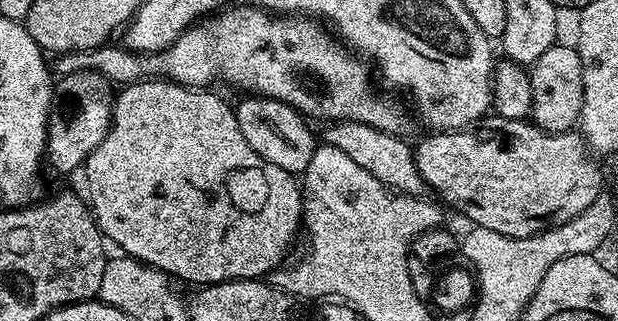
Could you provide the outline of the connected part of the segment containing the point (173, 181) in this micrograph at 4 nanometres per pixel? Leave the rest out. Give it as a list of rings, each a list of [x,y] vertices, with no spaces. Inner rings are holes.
[[[145,80],[142,82],[134,82],[123,87],[124,90],[115,95],[112,103],[112,125],[108,127],[106,136],[102,140],[102,144],[98,144],[98,148],[94,148],[94,152],[88,155],[87,162],[82,167],[82,174],[88,177],[88,194],[87,201],[90,203],[90,209],[96,215],[96,225],[99,226],[101,234],[109,243],[112,242],[116,246],[121,246],[123,253],[130,258],[137,258],[140,262],[145,262],[147,266],[153,266],[156,270],[163,270],[165,274],[173,279],[181,278],[184,282],[196,282],[192,284],[211,284],[214,282],[233,282],[239,278],[259,278],[271,275],[285,261],[284,257],[288,254],[288,249],[292,246],[292,241],[296,238],[296,233],[301,233],[302,219],[304,216],[304,196],[302,193],[301,183],[298,181],[297,175],[286,172],[282,168],[278,168],[278,164],[270,164],[266,160],[262,160],[262,156],[258,156],[258,152],[254,152],[254,148],[250,148],[250,144],[246,144],[246,136],[242,136],[242,128],[238,128],[238,120],[236,119],[235,109],[231,105],[227,106],[222,99],[216,94],[211,94],[208,88],[193,88],[190,86],[181,86],[179,82],[171,80]]]

